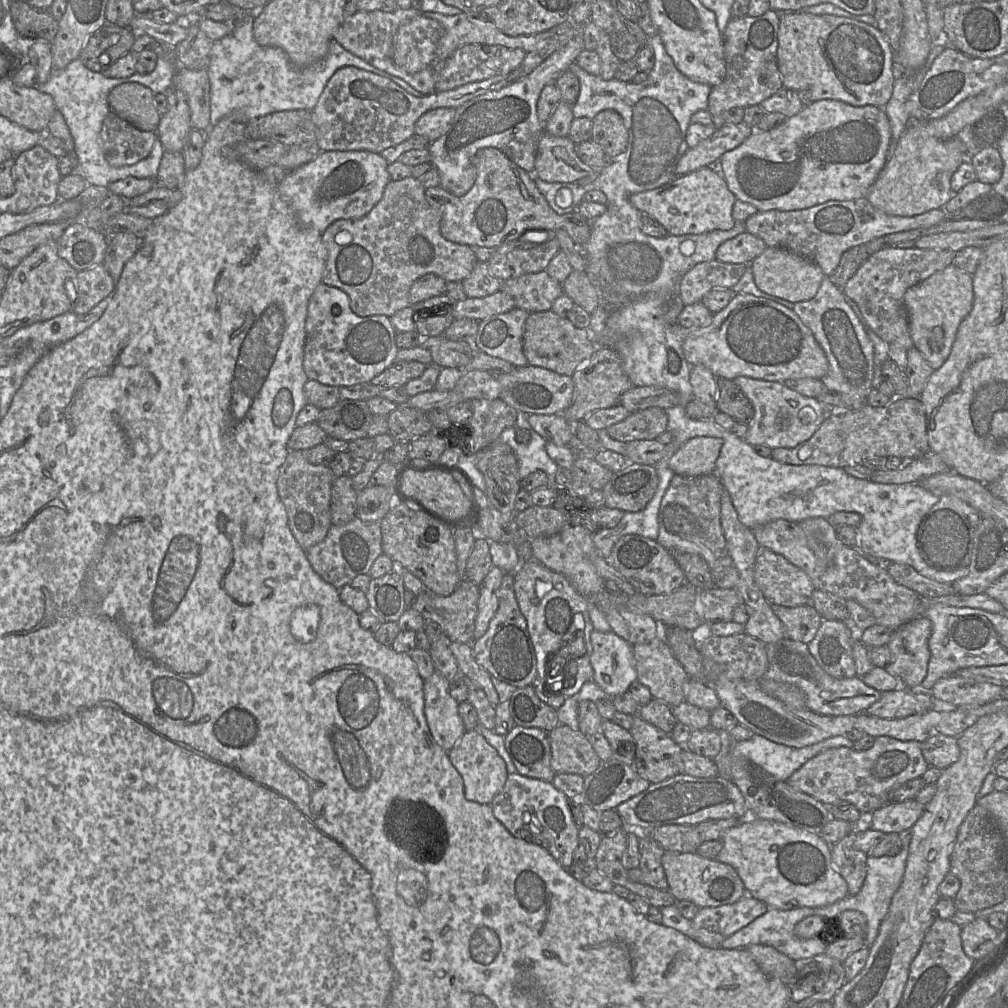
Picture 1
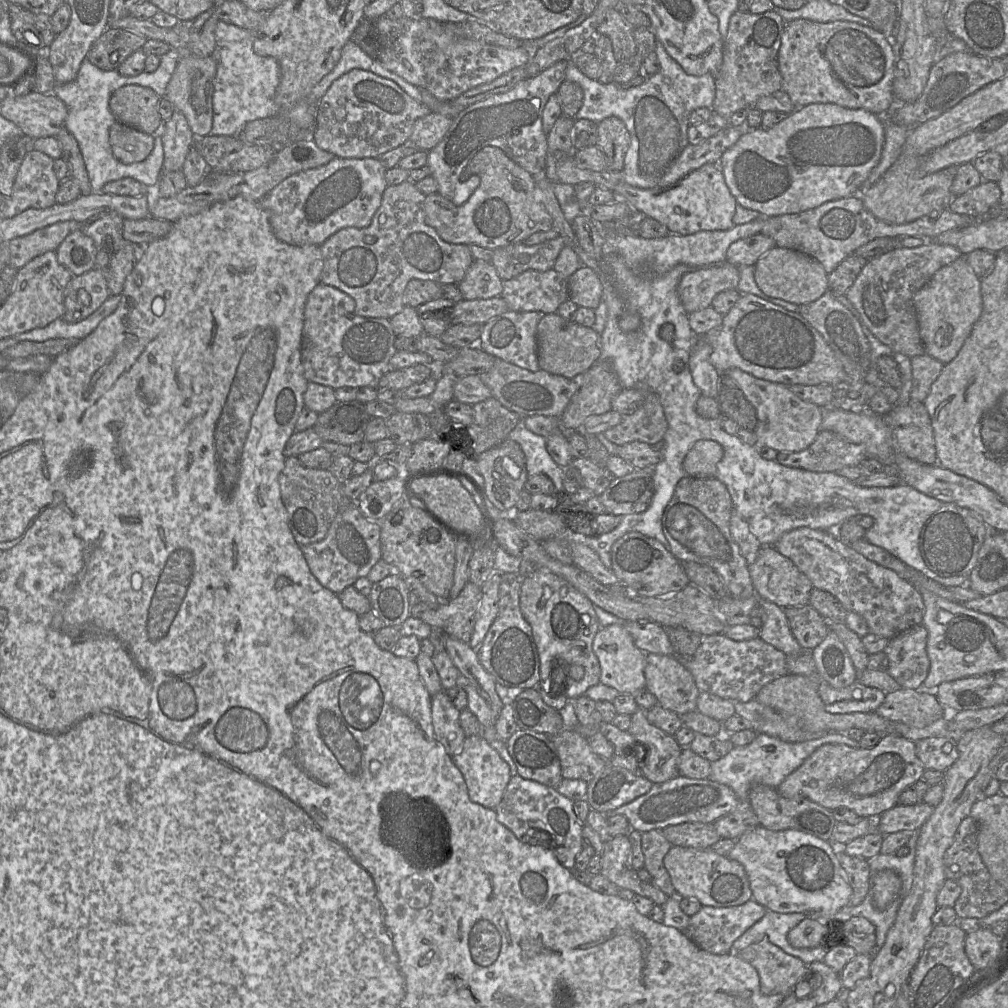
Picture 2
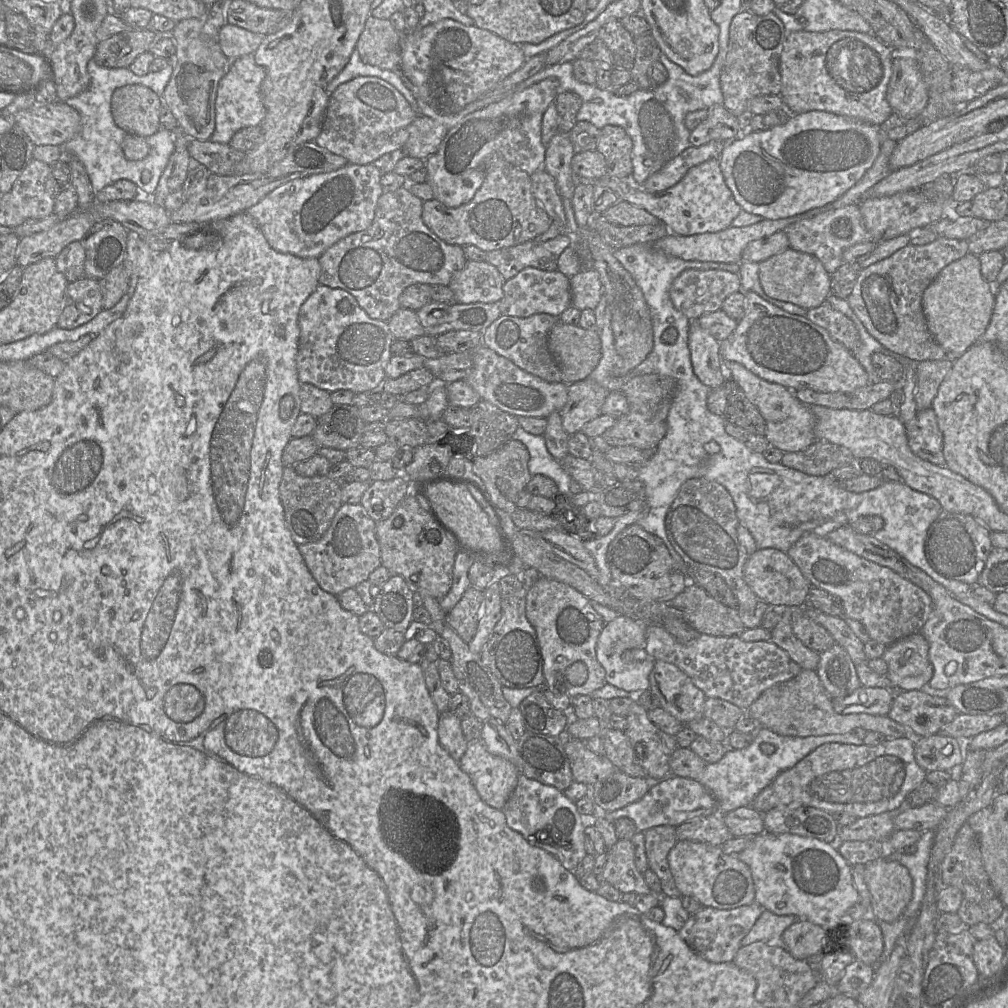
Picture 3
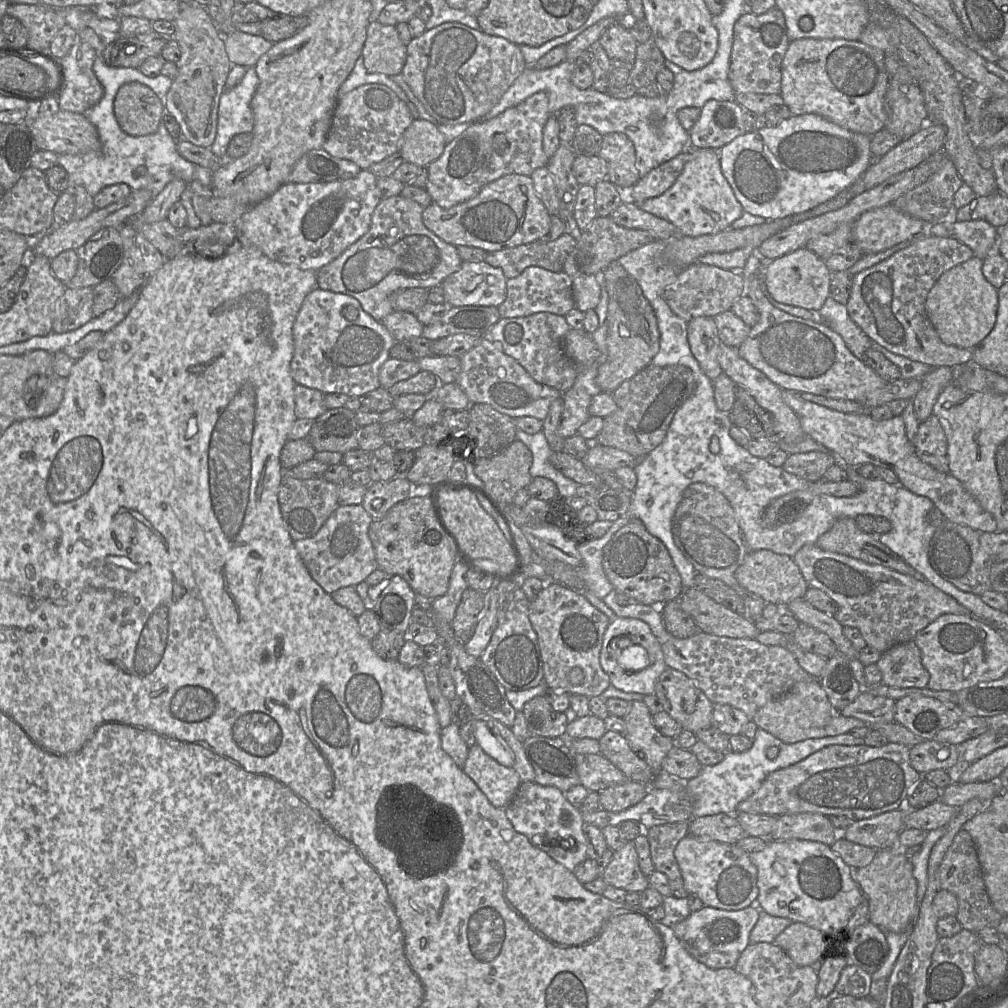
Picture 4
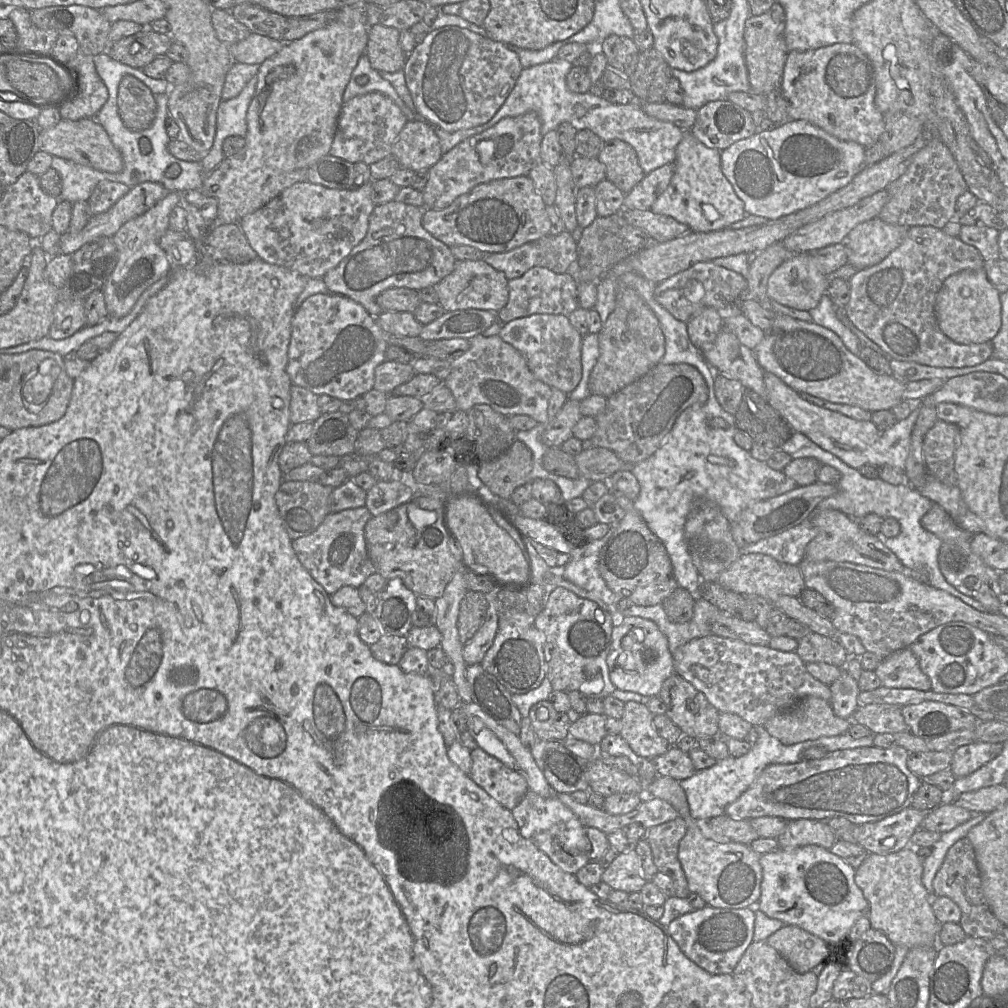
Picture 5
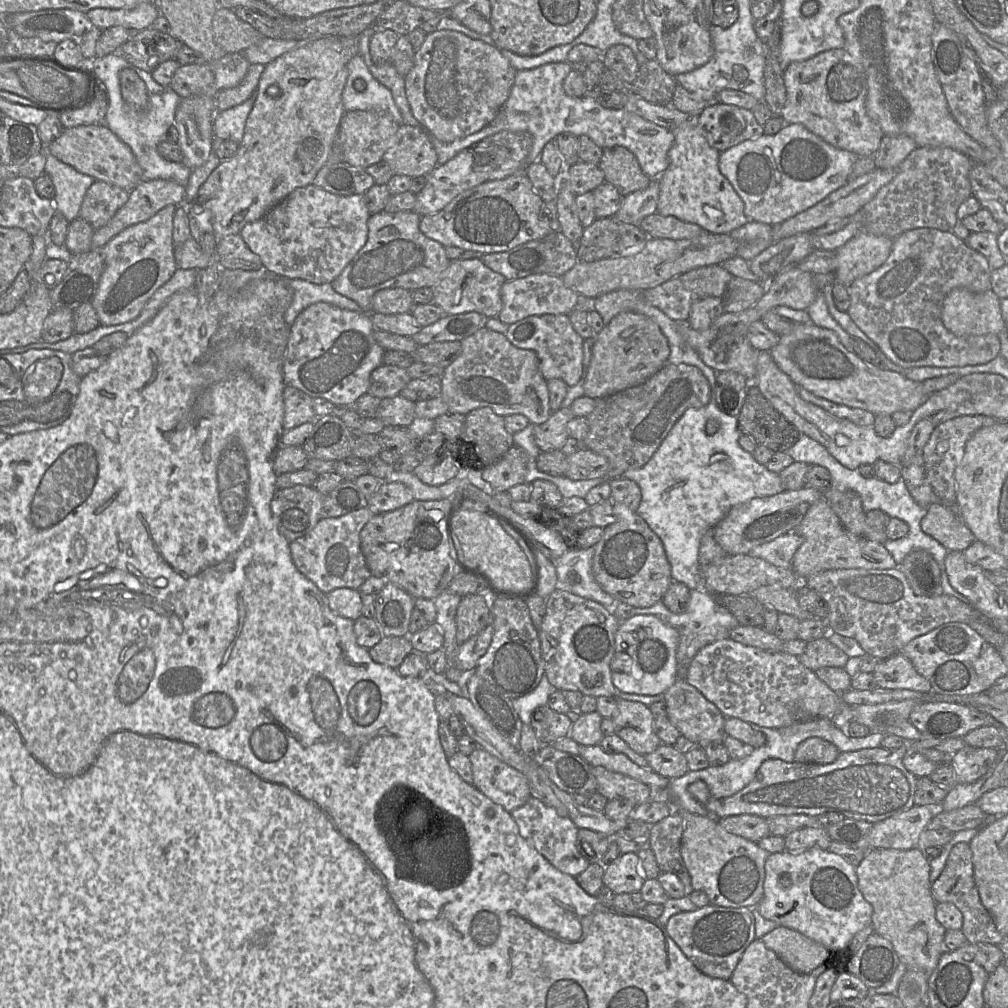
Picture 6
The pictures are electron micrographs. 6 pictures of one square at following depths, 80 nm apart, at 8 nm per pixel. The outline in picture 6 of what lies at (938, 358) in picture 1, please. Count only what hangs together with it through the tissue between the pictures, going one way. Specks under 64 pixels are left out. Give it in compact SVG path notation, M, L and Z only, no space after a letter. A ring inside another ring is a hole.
M954 288L943 300L942 322L959 337L998 335L1006 326L1000 300L992 289L975 293L965 288Z

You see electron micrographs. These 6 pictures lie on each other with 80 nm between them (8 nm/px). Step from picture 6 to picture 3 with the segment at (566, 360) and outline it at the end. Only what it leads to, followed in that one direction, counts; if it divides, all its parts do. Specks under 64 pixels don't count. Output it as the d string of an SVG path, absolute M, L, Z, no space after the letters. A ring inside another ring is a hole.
M547 313L529 317L500 315L482 332L482 344L511 360L516 366L547 382L562 382L562 372L548 349L548 335L559 321Z

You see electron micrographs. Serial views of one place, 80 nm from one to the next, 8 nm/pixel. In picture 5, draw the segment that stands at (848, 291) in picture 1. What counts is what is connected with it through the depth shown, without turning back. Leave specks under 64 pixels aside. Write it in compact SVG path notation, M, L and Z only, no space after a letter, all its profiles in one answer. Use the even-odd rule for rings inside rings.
M914 226L908 229L902 243L880 263L856 272L849 280L850 299L845 307L850 321L869 339L896 360L916 362L933 367L968 367L980 364L993 353L991 341L959 344L939 328L934 311L935 298L945 279L963 270L978 270L984 261L977 249L958 237L950 237L933 226Z

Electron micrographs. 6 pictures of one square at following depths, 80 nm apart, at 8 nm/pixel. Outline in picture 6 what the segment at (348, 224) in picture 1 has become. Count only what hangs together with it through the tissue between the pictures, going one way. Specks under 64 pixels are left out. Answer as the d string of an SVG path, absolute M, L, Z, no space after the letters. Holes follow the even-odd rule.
M384 210L368 220L366 244L330 284L339 294L353 300L362 312L371 314L372 298L386 288L413 291L434 287L450 264L445 247L425 236L419 227L421 216L415 211L388 213Z

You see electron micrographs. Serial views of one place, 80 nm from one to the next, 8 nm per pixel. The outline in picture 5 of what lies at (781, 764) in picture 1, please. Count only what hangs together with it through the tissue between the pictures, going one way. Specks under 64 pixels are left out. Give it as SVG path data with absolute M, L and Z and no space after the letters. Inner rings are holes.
M752 725L758 733L757 741L752 745L749 752L740 757L728 756L717 761L713 766L698 770L691 777L680 780L692 818L696 820L708 820L710 818L725 814L725 808L737 800L757 779L759 774L771 764L791 764L802 761L802 754L813 746L823 746L828 752L843 749L854 749L857 747L873 746L874 734L854 739L849 734L836 736L824 736L815 740L807 740L792 745L784 745L778 739L771 736L762 725Z

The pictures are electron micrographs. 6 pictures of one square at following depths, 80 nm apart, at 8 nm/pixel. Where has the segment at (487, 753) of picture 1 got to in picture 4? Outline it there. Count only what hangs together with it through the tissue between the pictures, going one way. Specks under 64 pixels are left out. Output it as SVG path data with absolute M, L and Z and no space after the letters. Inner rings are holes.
M477 744L469 747L462 769L498 808L506 808L512 802L522 783L514 769L499 764Z

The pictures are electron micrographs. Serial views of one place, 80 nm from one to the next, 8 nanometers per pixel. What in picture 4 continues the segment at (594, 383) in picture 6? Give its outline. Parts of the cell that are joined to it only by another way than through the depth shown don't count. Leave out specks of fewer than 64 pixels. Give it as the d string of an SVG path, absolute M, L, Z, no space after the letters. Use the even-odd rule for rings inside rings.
M618 261L609 264L600 277L608 293L608 356L598 368L596 384L602 392L612 393L625 380L651 364L660 348L660 333L653 307L634 277Z

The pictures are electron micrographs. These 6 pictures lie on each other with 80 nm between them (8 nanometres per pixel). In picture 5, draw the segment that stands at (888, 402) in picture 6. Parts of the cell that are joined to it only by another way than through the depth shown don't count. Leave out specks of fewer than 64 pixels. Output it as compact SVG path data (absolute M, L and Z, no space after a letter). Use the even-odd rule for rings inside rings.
M775 313L772 326L753 350L760 367L771 372L797 392L804 392L833 403L858 406L875 412L891 410L903 399L905 384L894 375L880 374L868 367L843 344L832 330Z

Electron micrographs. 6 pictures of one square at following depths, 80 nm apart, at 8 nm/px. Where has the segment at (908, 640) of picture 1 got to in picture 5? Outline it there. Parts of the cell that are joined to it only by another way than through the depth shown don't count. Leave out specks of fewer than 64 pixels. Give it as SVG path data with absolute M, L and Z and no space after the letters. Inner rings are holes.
M909 647L882 659L874 671L884 687L931 690L929 677L922 672L917 657Z

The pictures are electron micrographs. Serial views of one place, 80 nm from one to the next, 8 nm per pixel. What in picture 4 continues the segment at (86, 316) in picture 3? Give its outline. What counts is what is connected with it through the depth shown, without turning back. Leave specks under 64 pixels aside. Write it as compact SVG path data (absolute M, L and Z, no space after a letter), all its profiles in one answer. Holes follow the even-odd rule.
M93 287L66 288L54 311L52 331L66 333L92 320L93 291Z

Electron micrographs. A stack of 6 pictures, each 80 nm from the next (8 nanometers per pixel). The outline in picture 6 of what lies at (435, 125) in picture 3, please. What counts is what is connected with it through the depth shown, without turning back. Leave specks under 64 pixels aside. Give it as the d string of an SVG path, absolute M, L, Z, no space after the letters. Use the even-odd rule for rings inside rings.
M401 124L382 158L394 175L428 175L438 164L430 134L423 128Z

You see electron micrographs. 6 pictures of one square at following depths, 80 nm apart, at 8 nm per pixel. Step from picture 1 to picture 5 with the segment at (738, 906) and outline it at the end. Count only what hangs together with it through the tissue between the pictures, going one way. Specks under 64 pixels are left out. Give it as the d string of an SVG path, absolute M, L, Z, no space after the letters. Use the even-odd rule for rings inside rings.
M706 905L693 910L667 926L682 952L710 974L732 974L745 950L753 942L755 912L749 908L715 908Z

